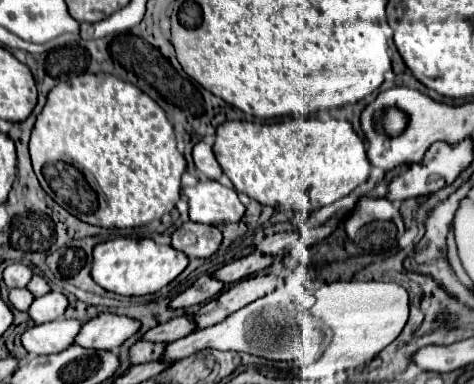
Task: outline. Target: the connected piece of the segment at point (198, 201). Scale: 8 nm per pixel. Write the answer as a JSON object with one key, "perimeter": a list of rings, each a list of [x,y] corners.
{"perimeter":[[[199,180],[193,188],[185,188],[185,194],[189,198],[189,218],[193,222],[221,228],[239,222],[245,214],[245,206],[235,188],[227,188],[217,180]]]}

